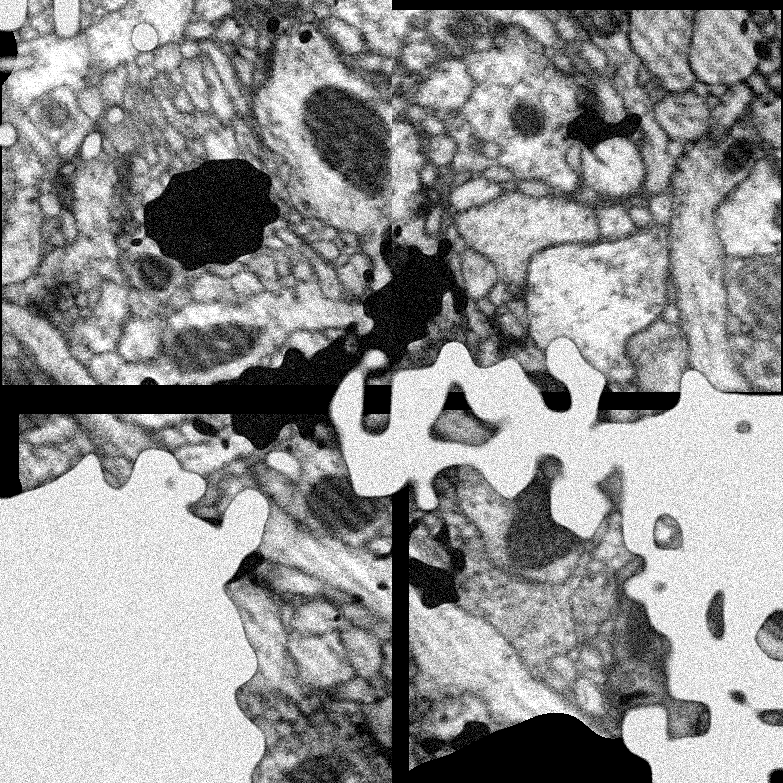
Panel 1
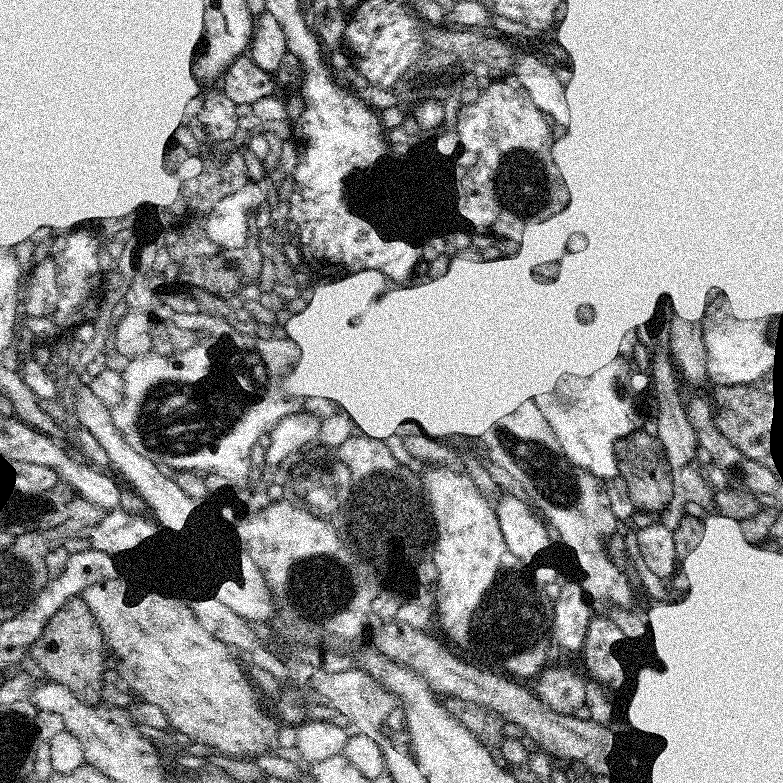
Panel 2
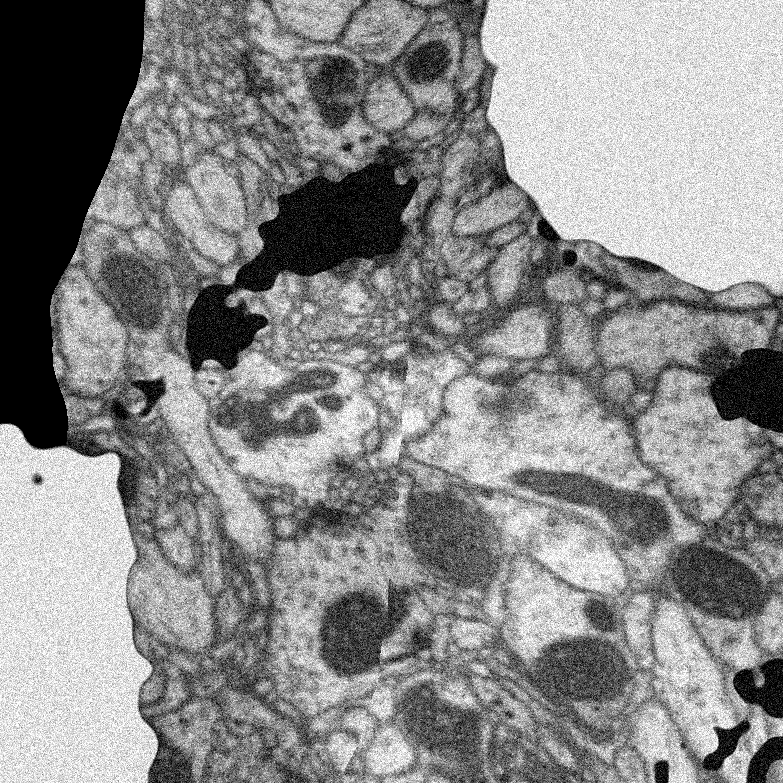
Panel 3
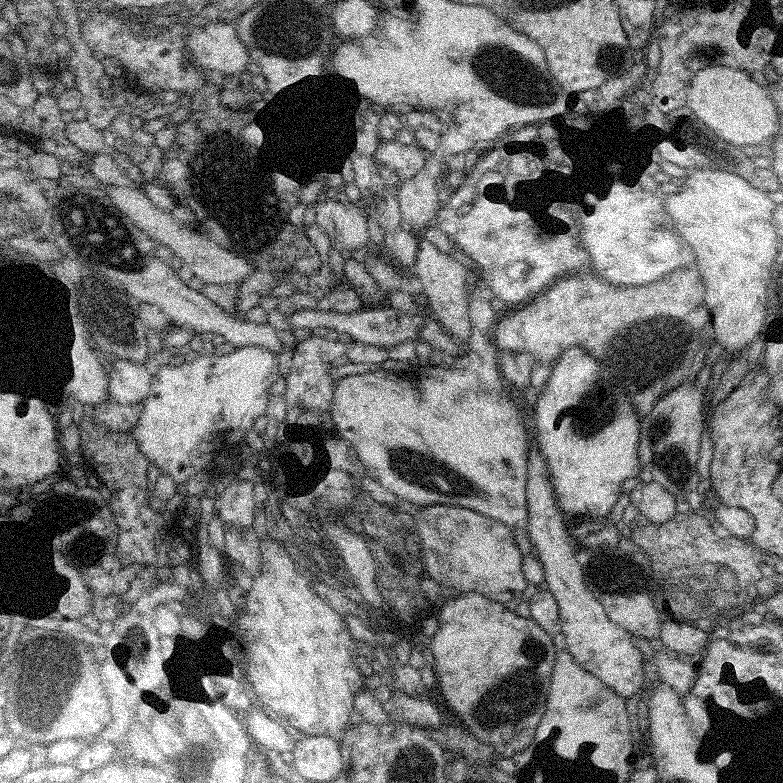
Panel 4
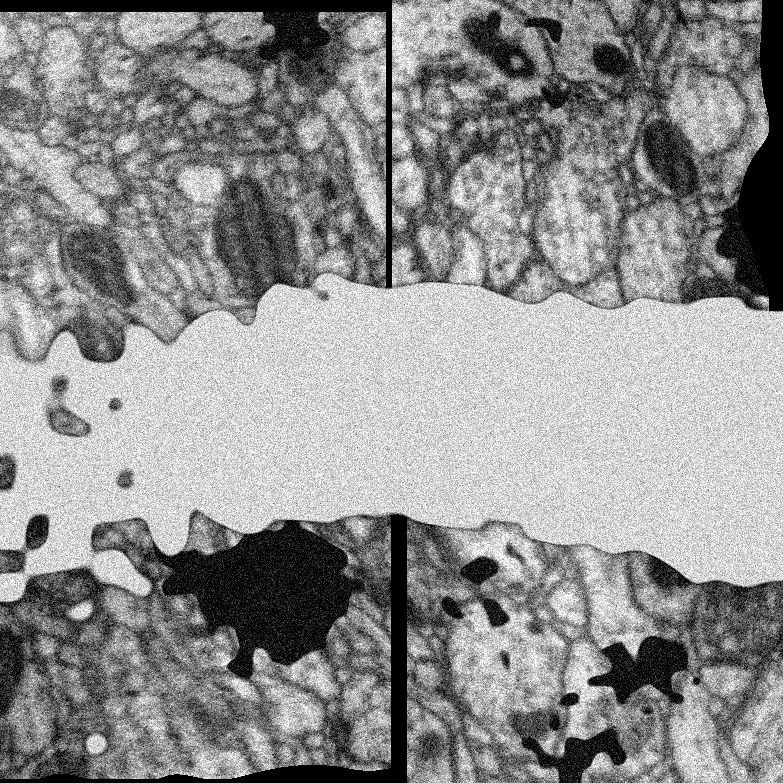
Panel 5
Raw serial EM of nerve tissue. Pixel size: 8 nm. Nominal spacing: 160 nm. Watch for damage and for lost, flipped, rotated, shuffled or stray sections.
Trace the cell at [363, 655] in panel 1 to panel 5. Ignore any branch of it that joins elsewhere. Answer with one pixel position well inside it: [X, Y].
[297, 712]

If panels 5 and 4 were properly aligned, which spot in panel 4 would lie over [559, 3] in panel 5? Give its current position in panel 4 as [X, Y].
[572, 24]

